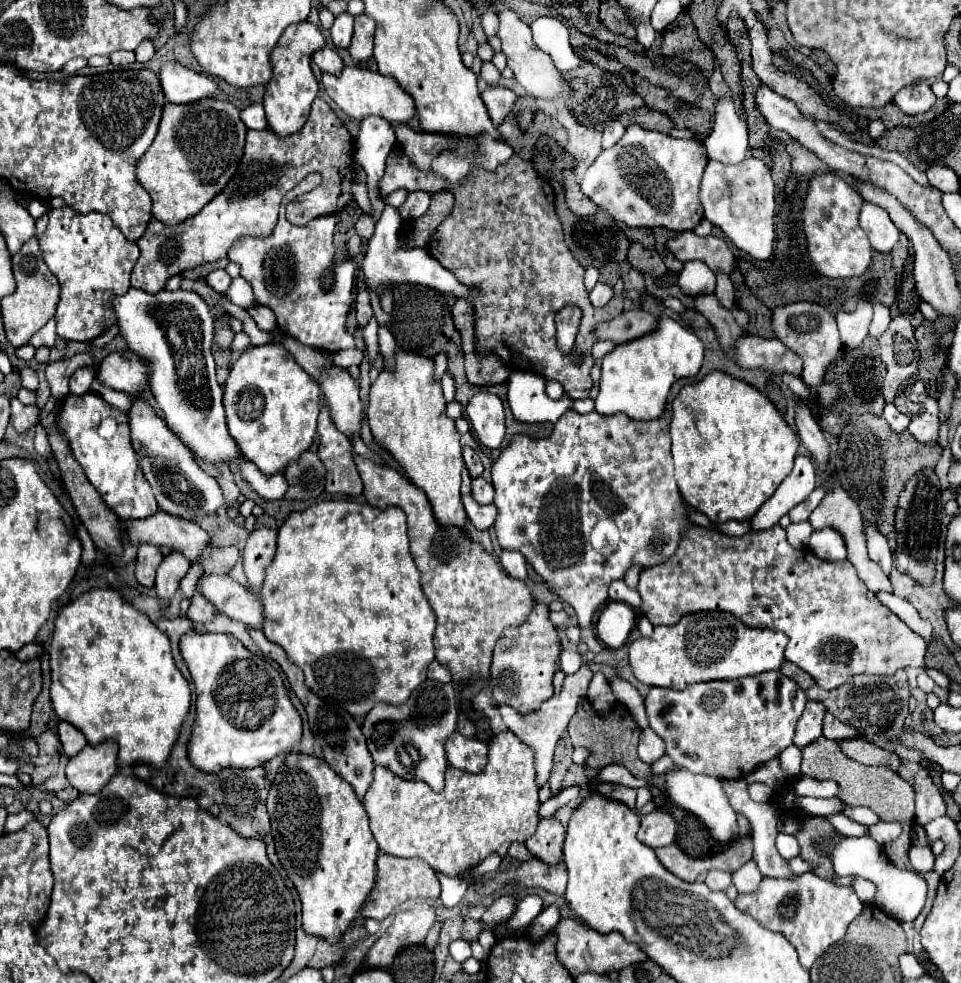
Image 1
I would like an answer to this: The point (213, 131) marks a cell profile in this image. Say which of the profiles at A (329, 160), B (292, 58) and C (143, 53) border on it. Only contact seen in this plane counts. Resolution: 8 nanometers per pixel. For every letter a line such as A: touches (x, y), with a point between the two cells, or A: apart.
A: touches (209, 200)
B: apart
C: apart

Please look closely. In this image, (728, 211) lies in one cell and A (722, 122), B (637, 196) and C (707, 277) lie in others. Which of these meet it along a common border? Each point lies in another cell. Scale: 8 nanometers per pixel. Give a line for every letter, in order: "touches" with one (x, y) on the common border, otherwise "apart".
A: touches (726, 163)
B: touches (699, 188)
C: apart

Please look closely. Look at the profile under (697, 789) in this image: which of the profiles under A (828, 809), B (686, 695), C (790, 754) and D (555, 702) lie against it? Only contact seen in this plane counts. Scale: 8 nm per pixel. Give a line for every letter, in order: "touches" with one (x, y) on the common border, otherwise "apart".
A: apart
B: touches (699, 773)
C: apart
D: apart

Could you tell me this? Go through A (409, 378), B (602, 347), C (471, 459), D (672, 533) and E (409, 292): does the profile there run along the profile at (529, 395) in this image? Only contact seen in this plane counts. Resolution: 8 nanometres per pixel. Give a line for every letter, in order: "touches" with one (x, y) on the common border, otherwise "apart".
A: apart
B: apart
C: apart
D: touches (561, 414)
E: touches (514, 415)

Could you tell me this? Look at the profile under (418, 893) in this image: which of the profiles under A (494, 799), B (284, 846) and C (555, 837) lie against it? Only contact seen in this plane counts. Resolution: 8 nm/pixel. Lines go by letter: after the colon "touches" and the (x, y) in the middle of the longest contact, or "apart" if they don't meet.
A: touches (410, 858)
B: touches (374, 883)
C: apart

